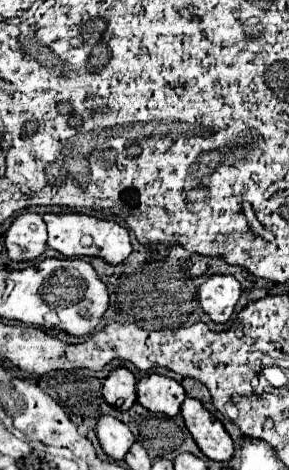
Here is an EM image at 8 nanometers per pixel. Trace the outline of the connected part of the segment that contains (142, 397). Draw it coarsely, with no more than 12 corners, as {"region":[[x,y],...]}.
{"region":[[153,373],[137,383],[137,401],[175,417],[185,389]]}

